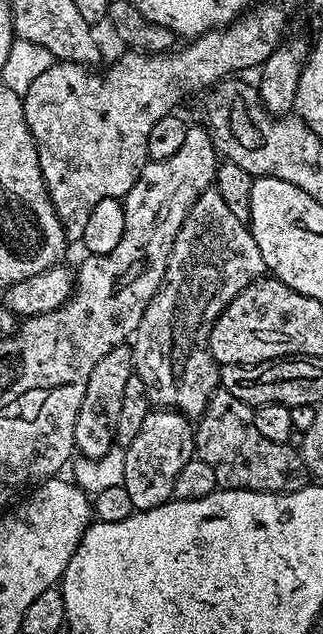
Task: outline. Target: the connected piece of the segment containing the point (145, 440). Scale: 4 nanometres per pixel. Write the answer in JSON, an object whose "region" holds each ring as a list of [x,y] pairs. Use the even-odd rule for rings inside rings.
{"region":[[[155,407],[145,417],[140,434],[133,443],[124,448],[125,473],[123,486],[129,491],[136,511],[152,509],[172,500],[173,483],[181,467],[190,461],[195,453],[195,430],[192,422],[173,409]]]}

